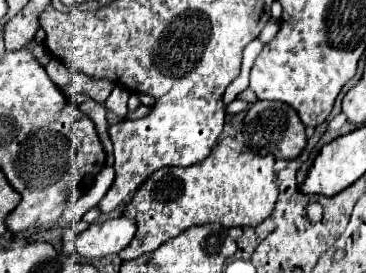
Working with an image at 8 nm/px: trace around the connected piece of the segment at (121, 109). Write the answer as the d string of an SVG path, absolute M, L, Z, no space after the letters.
M117 84L112 90L112 94L108 96L108 100L104 102L104 106L108 108L108 110L112 110L116 116L120 116L120 118L124 118L126 116L126 112L128 112L127 101L130 97L130 91Z

